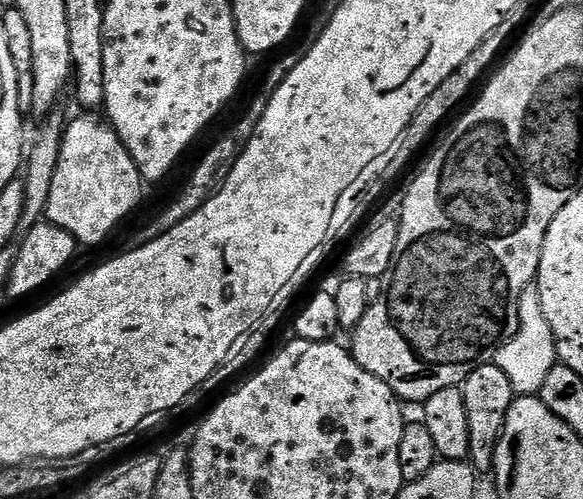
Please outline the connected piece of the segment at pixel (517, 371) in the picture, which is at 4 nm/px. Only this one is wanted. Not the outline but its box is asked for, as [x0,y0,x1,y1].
[492,287,559,396]

